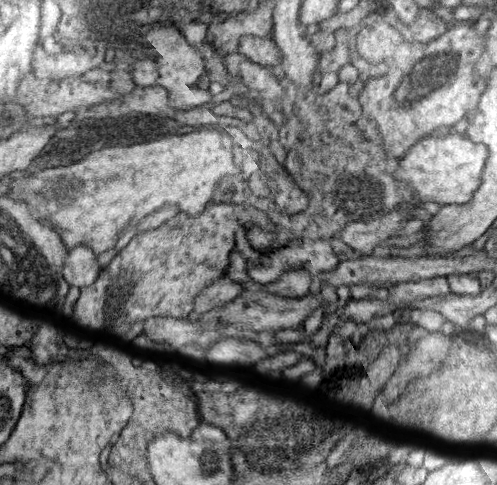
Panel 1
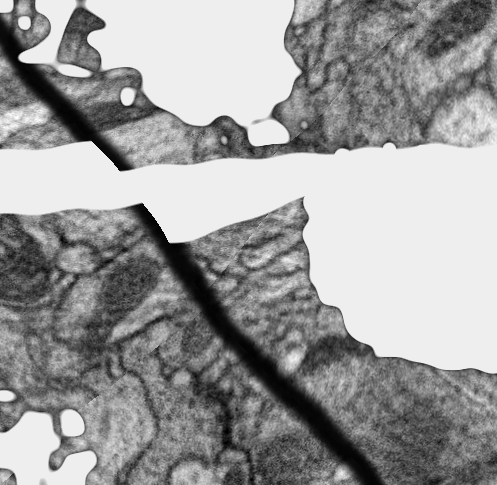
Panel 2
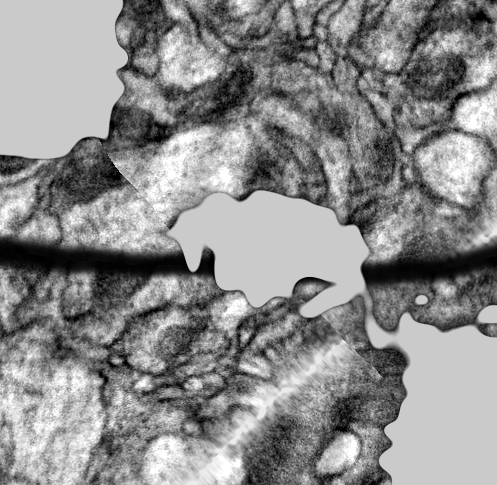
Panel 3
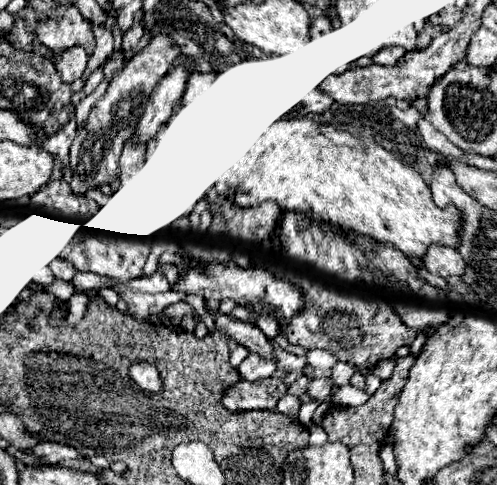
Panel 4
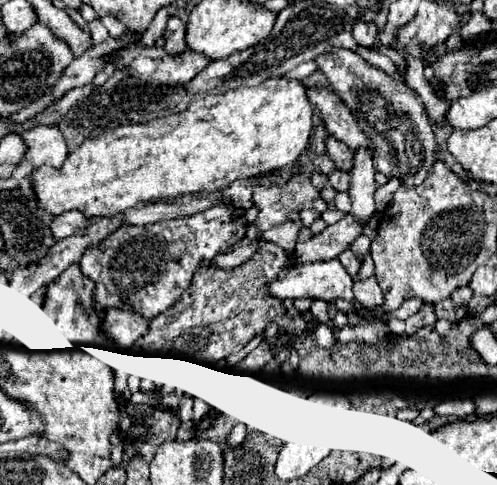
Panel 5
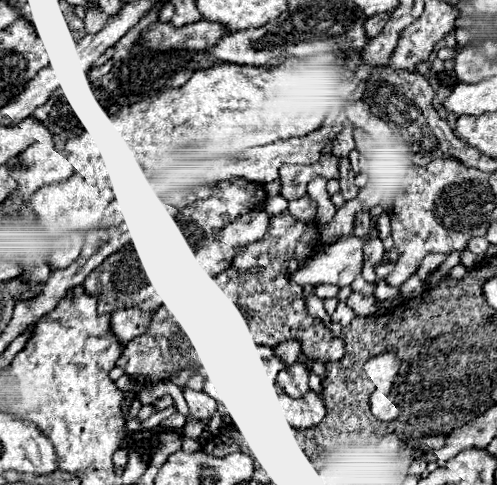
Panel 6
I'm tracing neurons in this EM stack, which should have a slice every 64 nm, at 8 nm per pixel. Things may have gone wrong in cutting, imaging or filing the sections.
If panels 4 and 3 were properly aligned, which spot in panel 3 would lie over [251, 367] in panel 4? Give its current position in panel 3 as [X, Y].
[263, 367]

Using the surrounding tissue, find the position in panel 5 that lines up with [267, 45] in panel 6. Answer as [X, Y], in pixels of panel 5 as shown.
[262, 62]

